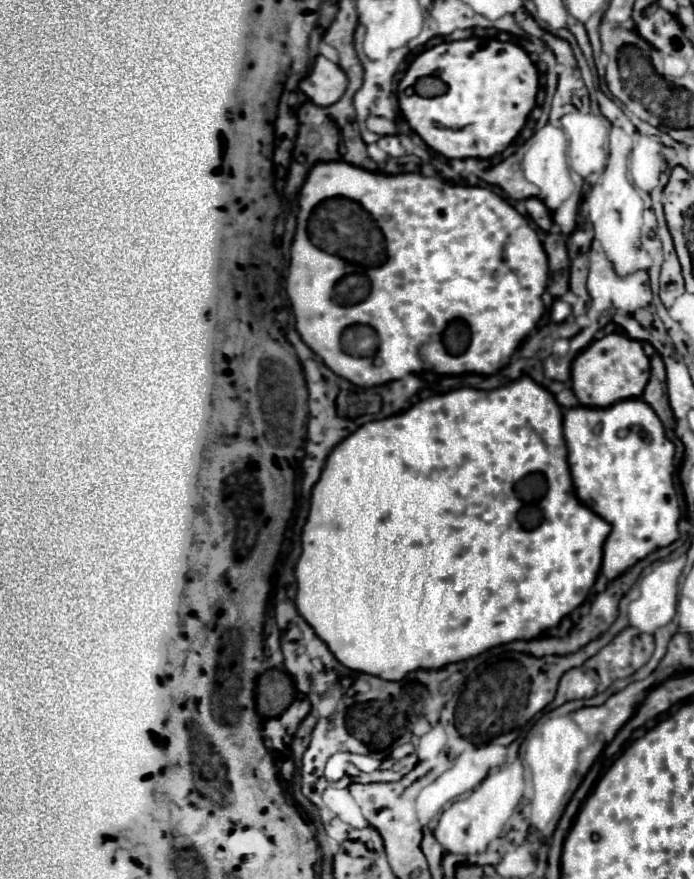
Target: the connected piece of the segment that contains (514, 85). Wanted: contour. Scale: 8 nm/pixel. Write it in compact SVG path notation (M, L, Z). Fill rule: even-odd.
M468 38L468 40L442 42L434 48L424 50L412 62L412 66L408 68L408 72L398 84L398 104L410 128L434 152L442 154L444 158L482 158L484 160L484 158L492 158L494 154L500 154L518 136L518 132L526 124L530 110L536 104L536 92L538 92L538 70L520 46L510 42L500 42L500 40ZM422 76L440 78L448 86L446 94L434 96L434 98L422 98L414 94L412 86Z

